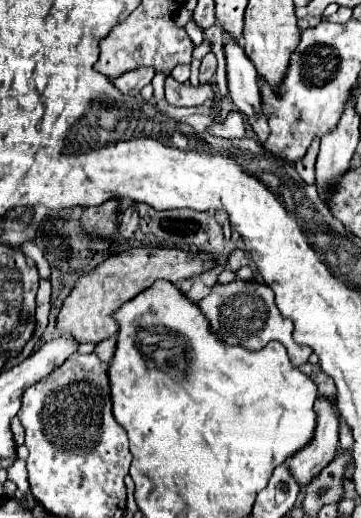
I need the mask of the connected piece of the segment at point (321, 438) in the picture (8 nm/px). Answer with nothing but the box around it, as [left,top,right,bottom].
[290,395,340,487]

